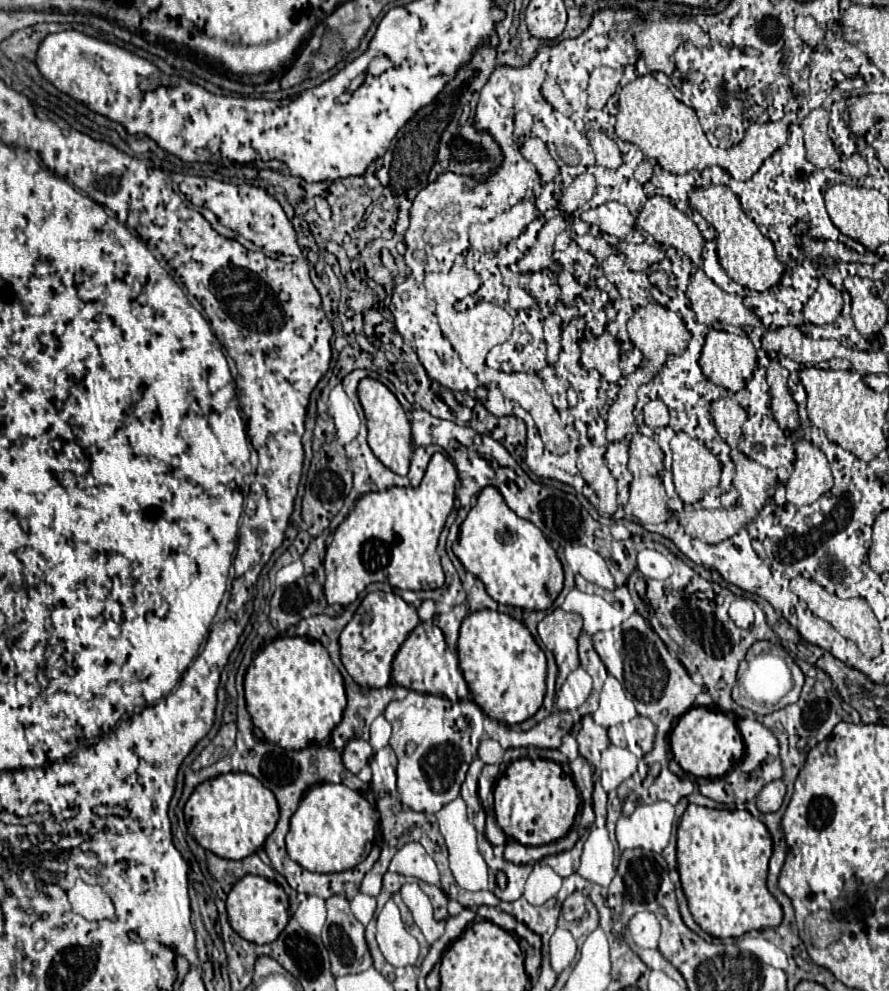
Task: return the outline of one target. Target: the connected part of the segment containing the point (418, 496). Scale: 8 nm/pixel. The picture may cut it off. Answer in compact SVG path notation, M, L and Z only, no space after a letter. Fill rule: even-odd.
M435 453L429 461L429 467L425 471L425 477L419 487L407 489L407 487L391 487L385 491L371 491L363 495L353 511L347 515L347 519L335 529L333 541L327 547L325 555L325 597L329 605L349 605L357 599L357 595L375 581L387 581L393 587L399 589L437 589L445 583L445 575L441 569L441 561L437 555L437 539L443 531L445 519L453 509L455 503L455 483L457 483L457 469L451 463L449 457L443 453Z

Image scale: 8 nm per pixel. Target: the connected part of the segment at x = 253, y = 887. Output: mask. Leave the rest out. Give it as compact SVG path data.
M247 875L239 879L227 895L227 917L231 927L247 941L271 943L287 927L289 921L289 901L281 885L259 875Z

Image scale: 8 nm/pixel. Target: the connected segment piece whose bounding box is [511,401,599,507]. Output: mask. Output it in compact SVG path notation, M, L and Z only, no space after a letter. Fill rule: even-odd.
M511 401L511 415L525 419L527 423L527 465L529 469L537 475L537 477L547 477L547 479L555 479L561 483L567 483L571 487L575 487L577 493L583 493L595 507L599 503L595 491L585 483L585 479L581 477L579 469L577 469L577 451L567 451L563 455L553 455L543 447L543 441L539 437L539 431L535 427L535 421L531 419L531 415L517 405L515 401Z

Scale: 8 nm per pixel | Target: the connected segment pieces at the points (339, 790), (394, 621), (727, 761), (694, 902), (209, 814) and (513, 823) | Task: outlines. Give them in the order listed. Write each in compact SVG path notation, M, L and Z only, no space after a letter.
M319 783L303 795L291 817L289 833L285 837L287 853L311 873L347 871L363 861L367 843L374 840L376 825L375 807L361 793L345 785Z
M371 591L363 597L357 607L353 619L339 635L341 661L347 673L363 687L363 689L379 689L391 683L391 663L407 635L417 627L419 615L413 605L405 603L395 593Z
M691 707L683 717L679 717L677 725L669 737L671 753L675 761L691 775L703 779L717 779L725 775L731 767L735 767L743 757L743 737L737 731L735 721L731 721L719 709L709 707Z
M689 805L681 817L677 829L677 871L693 919L713 937L741 937L753 929L777 927L783 919L781 905L767 889L767 863L773 853L773 841L767 827L749 811L739 809L709 809L701 805Z
M233 771L199 783L185 803L183 811L189 835L203 849L235 861L259 851L279 819L275 795L249 773Z
M517 759L507 765L495 785L497 823L505 835L523 845L545 845L561 839L571 829L579 807L573 779L559 763L547 759Z

